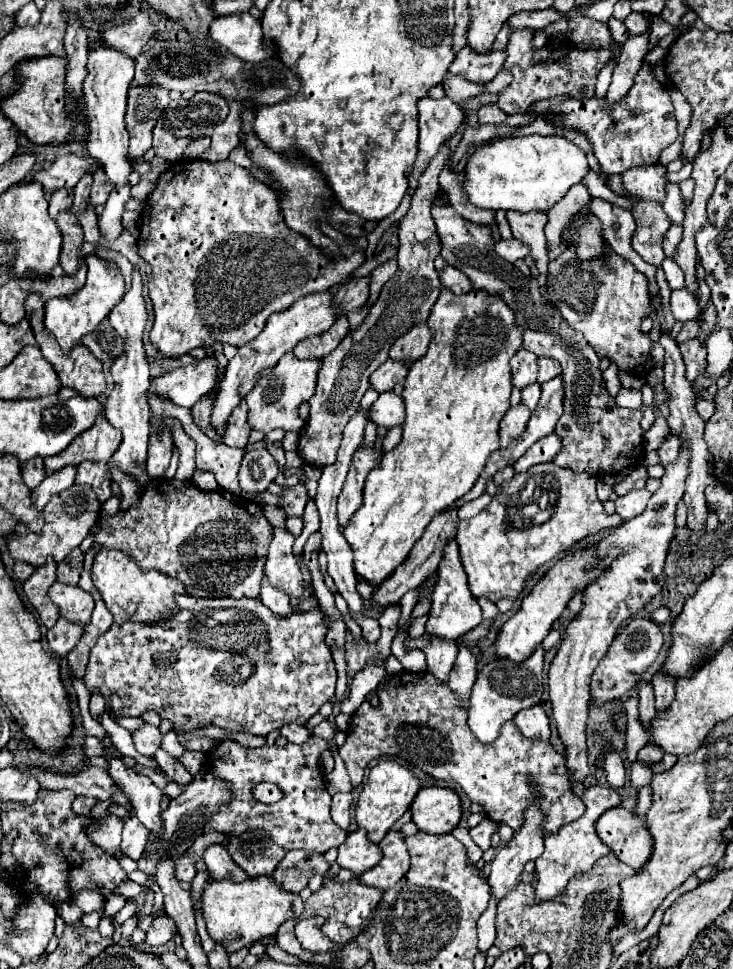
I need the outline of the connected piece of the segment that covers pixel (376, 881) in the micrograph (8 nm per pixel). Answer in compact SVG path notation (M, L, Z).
M388 832L382 838L380 848L382 848L384 856L374 868L360 874L362 884L380 888L380 890L388 890L408 872L410 856L408 856L408 850L406 850L402 838L404 836L400 832Z

